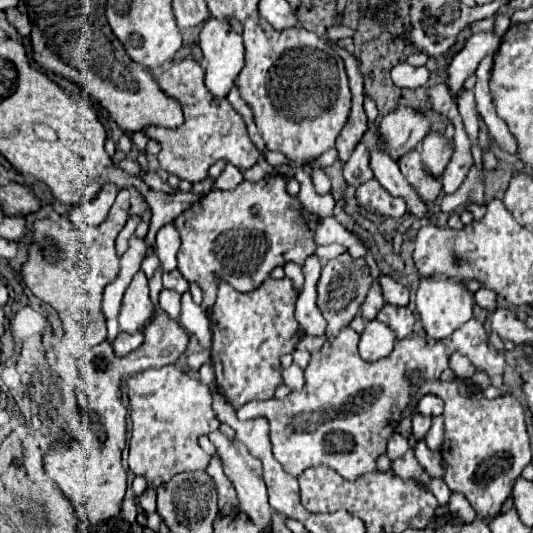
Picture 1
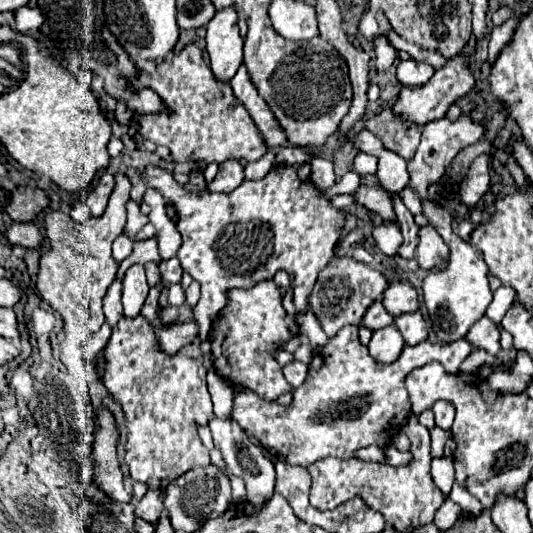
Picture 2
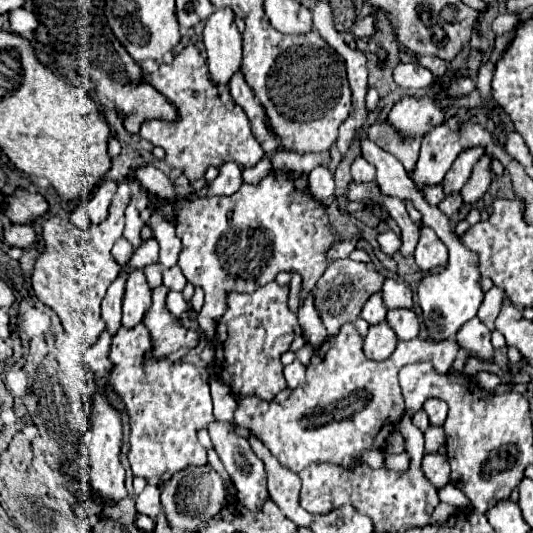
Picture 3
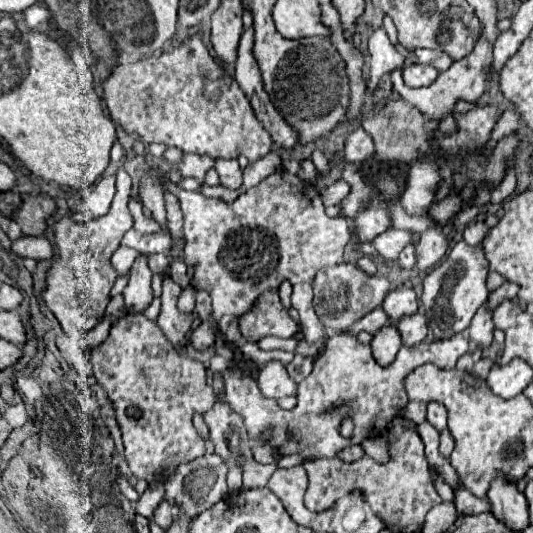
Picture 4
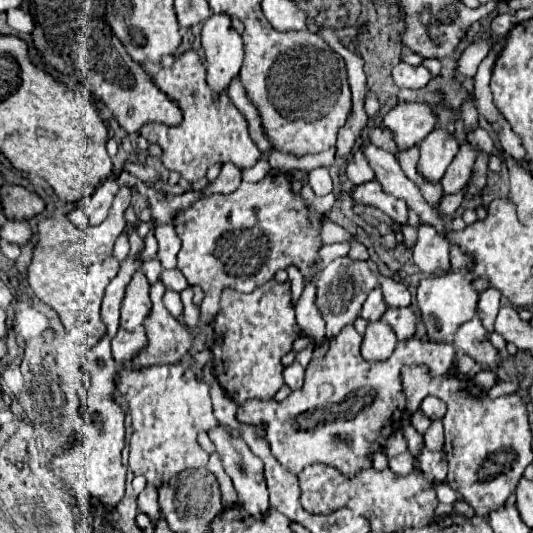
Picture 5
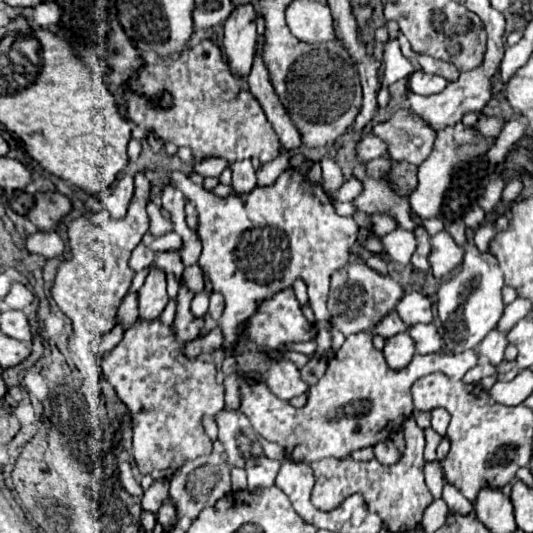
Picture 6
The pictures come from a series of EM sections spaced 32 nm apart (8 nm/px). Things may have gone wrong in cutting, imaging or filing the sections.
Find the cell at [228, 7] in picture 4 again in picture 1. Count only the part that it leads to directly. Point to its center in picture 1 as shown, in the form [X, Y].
[224, 51]

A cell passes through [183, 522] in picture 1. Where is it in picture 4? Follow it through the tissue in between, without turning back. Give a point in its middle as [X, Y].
[195, 487]

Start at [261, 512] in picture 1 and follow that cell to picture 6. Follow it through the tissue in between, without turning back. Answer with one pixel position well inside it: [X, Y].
[239, 439]

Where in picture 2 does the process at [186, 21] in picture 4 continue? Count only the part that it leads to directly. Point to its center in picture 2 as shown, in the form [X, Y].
[194, 10]

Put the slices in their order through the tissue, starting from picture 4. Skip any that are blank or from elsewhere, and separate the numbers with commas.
4, 6, 2, 3, 5, 1

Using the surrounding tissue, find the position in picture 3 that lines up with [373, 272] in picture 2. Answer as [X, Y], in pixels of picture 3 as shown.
[373, 273]

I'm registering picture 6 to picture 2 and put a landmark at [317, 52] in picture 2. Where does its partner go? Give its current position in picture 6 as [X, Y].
[329, 55]

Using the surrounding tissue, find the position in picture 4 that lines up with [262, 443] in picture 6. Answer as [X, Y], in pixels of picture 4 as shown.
[253, 446]

